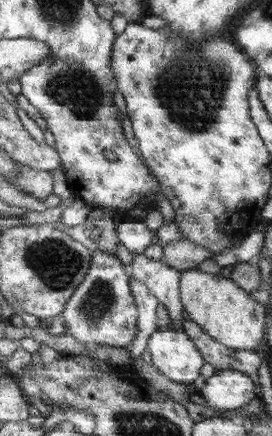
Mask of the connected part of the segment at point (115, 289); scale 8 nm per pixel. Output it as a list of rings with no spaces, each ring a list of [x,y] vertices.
[[[105,250],[93,252],[94,257],[86,279],[79,285],[62,314],[66,326],[65,334],[91,350],[97,350],[97,346],[107,351],[111,347],[129,350],[139,332],[139,310],[130,286],[131,271],[113,253]]]

